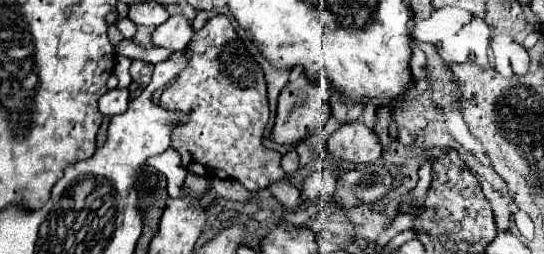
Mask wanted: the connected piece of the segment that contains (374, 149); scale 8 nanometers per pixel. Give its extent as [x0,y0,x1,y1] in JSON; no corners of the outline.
[328,121,382,163]

